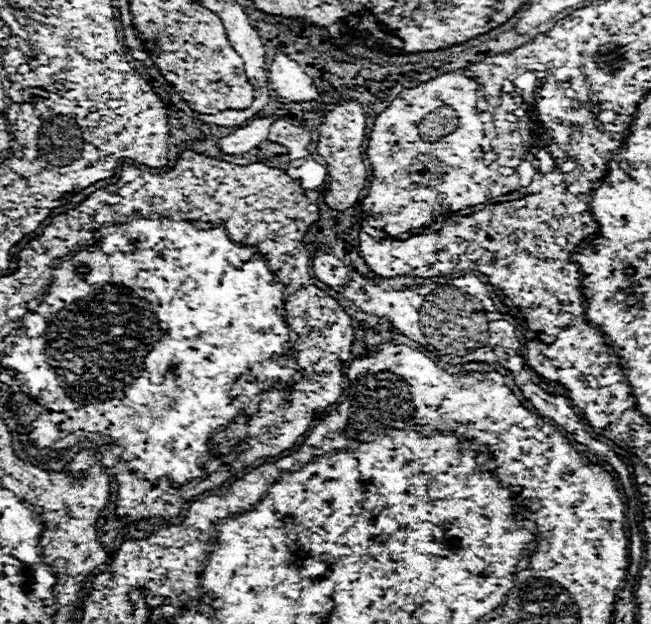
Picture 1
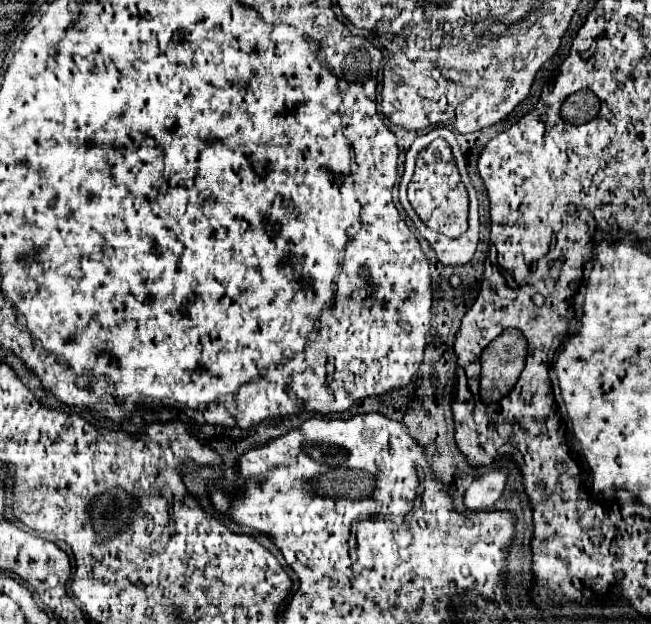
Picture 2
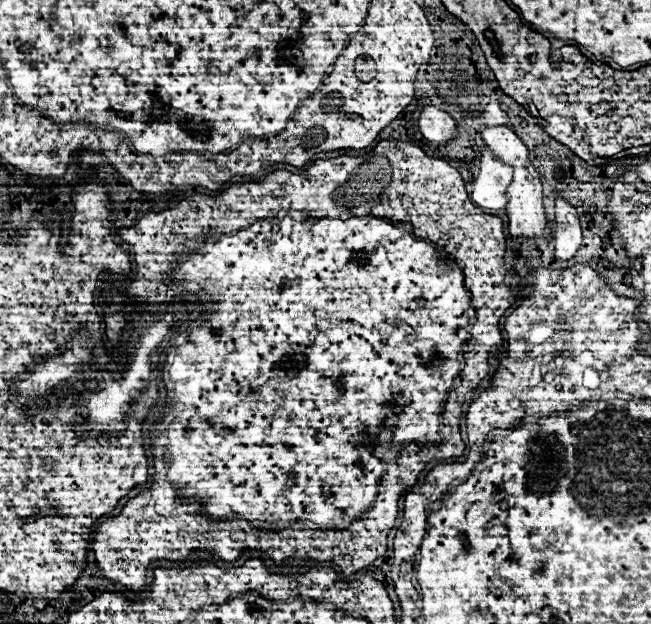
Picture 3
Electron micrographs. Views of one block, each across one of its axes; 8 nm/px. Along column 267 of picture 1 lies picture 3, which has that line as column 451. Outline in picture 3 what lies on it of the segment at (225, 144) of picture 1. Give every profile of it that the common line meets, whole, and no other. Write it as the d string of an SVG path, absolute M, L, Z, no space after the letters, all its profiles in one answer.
M428 106L422 110L418 126L420 126L420 132L424 134L424 138L436 146L450 142L456 134L454 118L448 112L438 110L434 106Z

